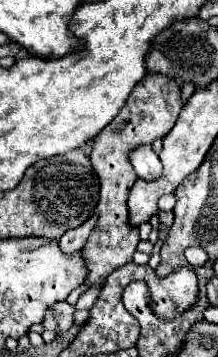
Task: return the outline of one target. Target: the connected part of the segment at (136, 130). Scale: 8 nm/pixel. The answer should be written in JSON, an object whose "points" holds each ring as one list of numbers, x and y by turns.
{"points":[[148,74,134,86,134,90,128,96,120,114,96,136,96,144,90,154,90,160,98,174,98,180,100,180,100,200,96,206,98,224,92,230,86,246,82,248,82,258,84,258,86,270,88,270,84,284,88,284,90,288,102,286,112,270,132,262,132,254,136,252,136,244,140,242,138,230,132,230,128,226,126,198,128,198,128,190,132,188,134,180,138,178,128,162,130,150,136,146,142,146,142,144,152,144,154,138,168,134,168,130,172,130,180,110,182,110,180,88,168,76]]}

